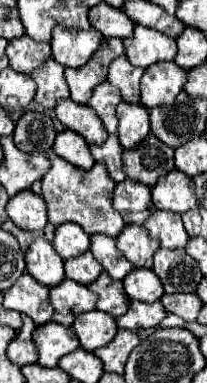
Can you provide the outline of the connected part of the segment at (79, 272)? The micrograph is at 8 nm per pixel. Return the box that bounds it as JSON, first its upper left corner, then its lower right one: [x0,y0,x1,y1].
[66,250,102,286]

